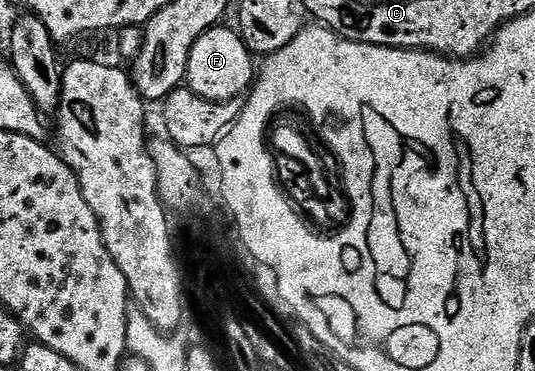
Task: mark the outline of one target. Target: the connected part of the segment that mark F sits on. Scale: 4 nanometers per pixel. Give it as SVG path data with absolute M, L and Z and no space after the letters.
M219 24L204 32L196 44L192 44L192 56L188 56L185 85L192 92L204 96L213 102L227 102L233 98L242 98L251 89L256 78L256 62L250 49L242 43L237 29L225 30Z

